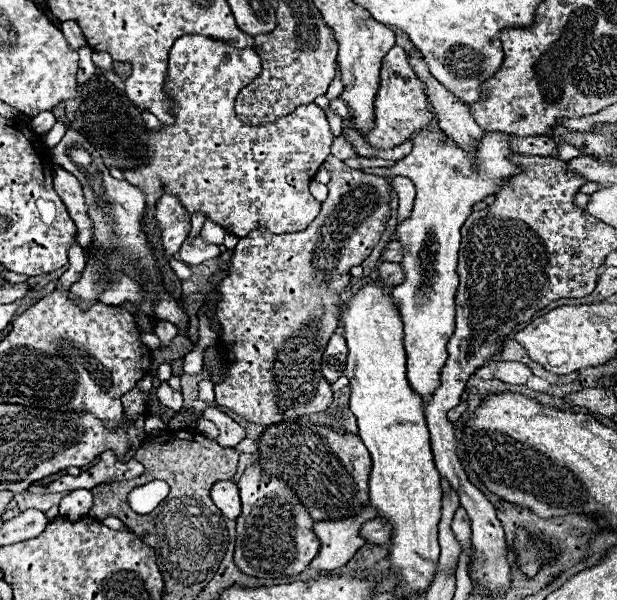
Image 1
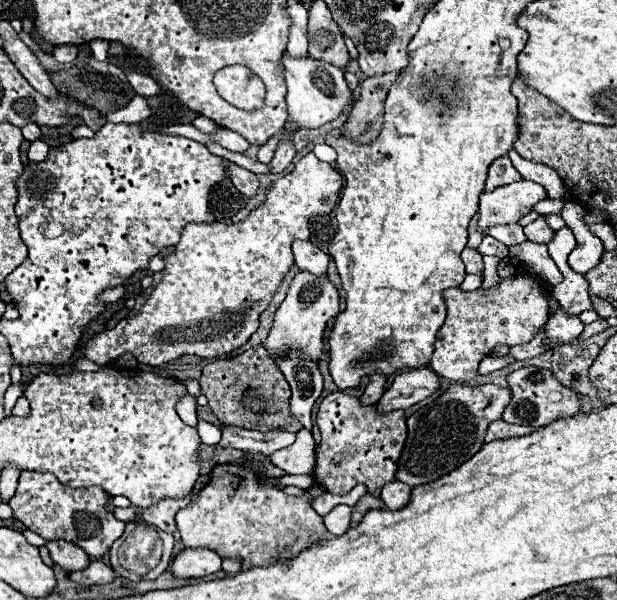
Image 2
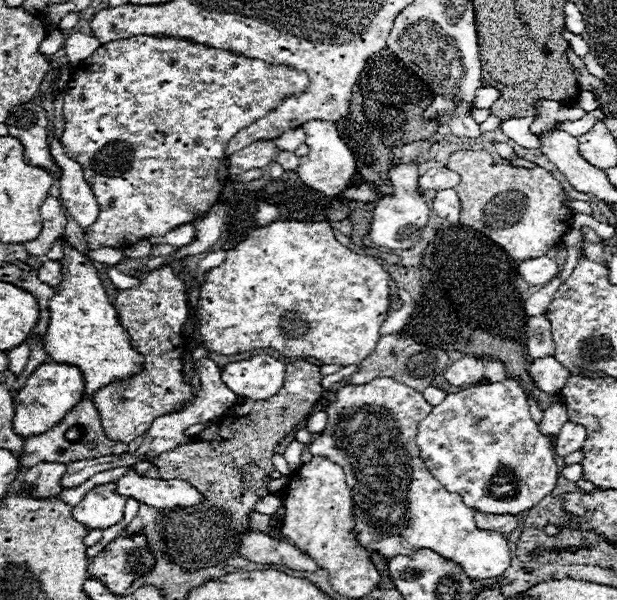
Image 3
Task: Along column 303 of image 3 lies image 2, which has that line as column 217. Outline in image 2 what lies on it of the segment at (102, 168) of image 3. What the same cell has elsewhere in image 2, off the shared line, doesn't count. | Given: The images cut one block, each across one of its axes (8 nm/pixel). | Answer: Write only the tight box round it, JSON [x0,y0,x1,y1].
[214,64,266,110]

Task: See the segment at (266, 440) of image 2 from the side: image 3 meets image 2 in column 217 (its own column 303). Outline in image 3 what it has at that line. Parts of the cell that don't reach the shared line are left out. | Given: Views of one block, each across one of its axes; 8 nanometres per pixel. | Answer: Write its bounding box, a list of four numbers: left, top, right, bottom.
[284,440,304,466]

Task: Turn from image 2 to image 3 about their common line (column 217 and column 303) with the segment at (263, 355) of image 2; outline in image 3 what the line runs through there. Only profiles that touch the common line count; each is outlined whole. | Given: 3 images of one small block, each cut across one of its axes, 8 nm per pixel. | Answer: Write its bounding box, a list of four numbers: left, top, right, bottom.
[150,360,322,510]

